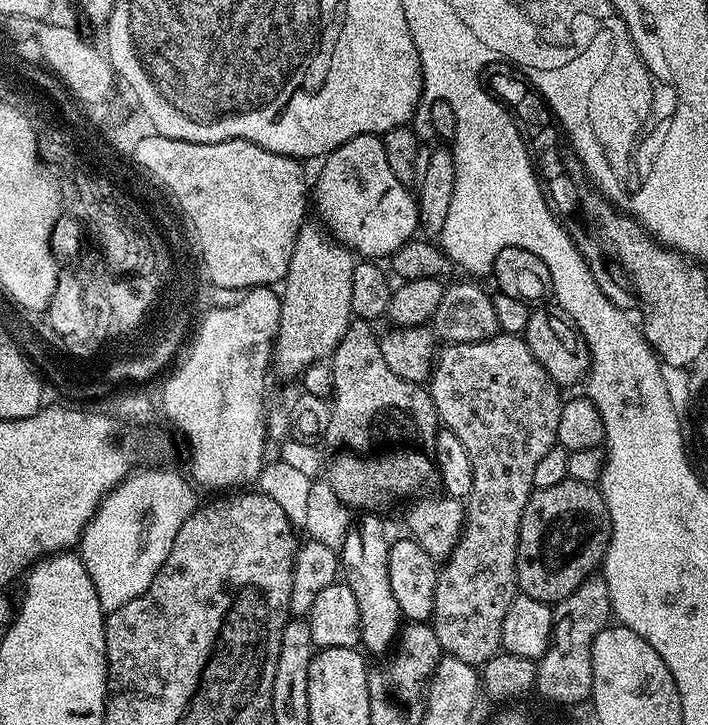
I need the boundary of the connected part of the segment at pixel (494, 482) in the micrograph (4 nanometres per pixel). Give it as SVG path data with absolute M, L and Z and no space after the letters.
M497 334L482 342L448 344L441 347L436 357L436 362L432 365L432 375L428 377L426 387L432 396L436 413L440 415L441 425L447 431L453 432L462 442L472 467L472 485L470 486L470 494L466 497L466 507L464 509L464 531L460 533L460 541L456 543L447 560L439 565L436 574L436 589L434 590L434 610L432 611L430 623L438 634L441 649L447 655L473 666L483 666L491 656L497 655L501 651L502 622L506 618L506 610L510 610L510 602L518 594L516 555L518 554L518 542L520 541L522 510L526 510L526 502L534 491L532 483L534 482L534 470L538 467L538 461L546 455L546 450L550 450L556 444L558 414L562 403L561 389L550 378L547 370L538 362L538 358L534 358L534 354L530 354L530 346L524 341L523 335L520 334Z

